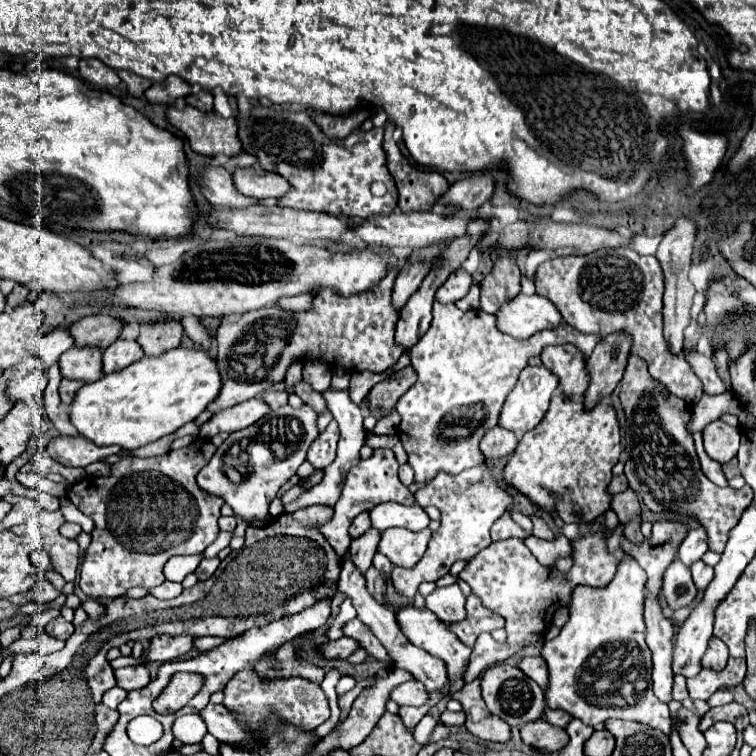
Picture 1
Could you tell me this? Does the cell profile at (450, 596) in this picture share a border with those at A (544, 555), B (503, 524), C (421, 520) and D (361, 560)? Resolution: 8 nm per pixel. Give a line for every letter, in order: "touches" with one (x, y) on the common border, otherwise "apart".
A: apart
B: apart
C: apart
D: apart

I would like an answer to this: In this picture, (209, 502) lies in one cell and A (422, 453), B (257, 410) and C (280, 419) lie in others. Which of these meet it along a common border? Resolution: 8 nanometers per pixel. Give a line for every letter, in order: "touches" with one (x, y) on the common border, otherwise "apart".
A: apart
B: touches (205, 438)
C: touches (201, 487)

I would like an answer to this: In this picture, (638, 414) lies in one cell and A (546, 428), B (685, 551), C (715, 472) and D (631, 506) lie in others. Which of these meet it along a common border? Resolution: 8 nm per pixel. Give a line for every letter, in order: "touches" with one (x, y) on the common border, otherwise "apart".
A: touches (622, 448)
B: touches (706, 533)
C: touches (700, 465)
D: touches (637, 495)

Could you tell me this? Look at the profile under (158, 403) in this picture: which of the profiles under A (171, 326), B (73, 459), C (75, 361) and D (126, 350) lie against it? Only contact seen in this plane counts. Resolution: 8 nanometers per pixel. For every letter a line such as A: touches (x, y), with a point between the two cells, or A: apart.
A: touches (163, 352)
B: touches (98, 444)
C: touches (95, 380)
D: touches (125, 367)

